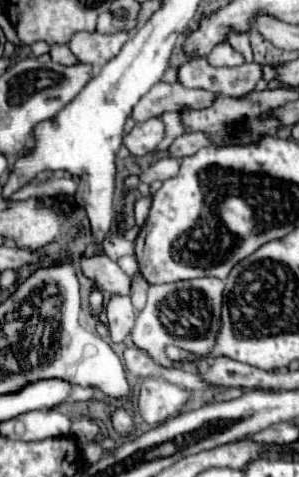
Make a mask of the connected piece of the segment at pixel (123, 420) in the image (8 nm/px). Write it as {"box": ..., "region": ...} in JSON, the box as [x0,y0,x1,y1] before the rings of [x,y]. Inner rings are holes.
{"box":[112,407,136,435],"region":[[[116,407],[116,411],[112,413],[112,427],[120,435],[132,435],[134,429],[136,429],[130,413],[126,409],[122,409],[122,407]]]}

